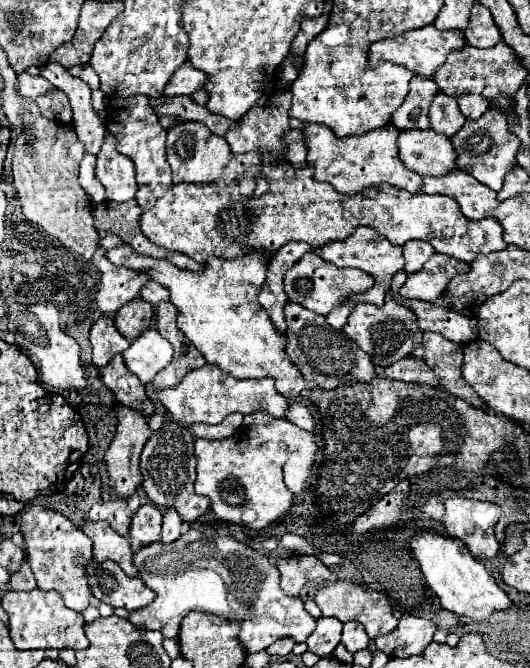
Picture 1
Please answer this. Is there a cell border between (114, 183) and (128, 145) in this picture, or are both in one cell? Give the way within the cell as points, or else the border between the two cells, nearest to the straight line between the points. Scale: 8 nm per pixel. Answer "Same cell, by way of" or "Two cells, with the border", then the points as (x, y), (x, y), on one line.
Two cells, with the border (108, 130), (116, 137), (116, 150), (120, 154), (131, 158), (134, 163), (138, 185), (135, 199)

